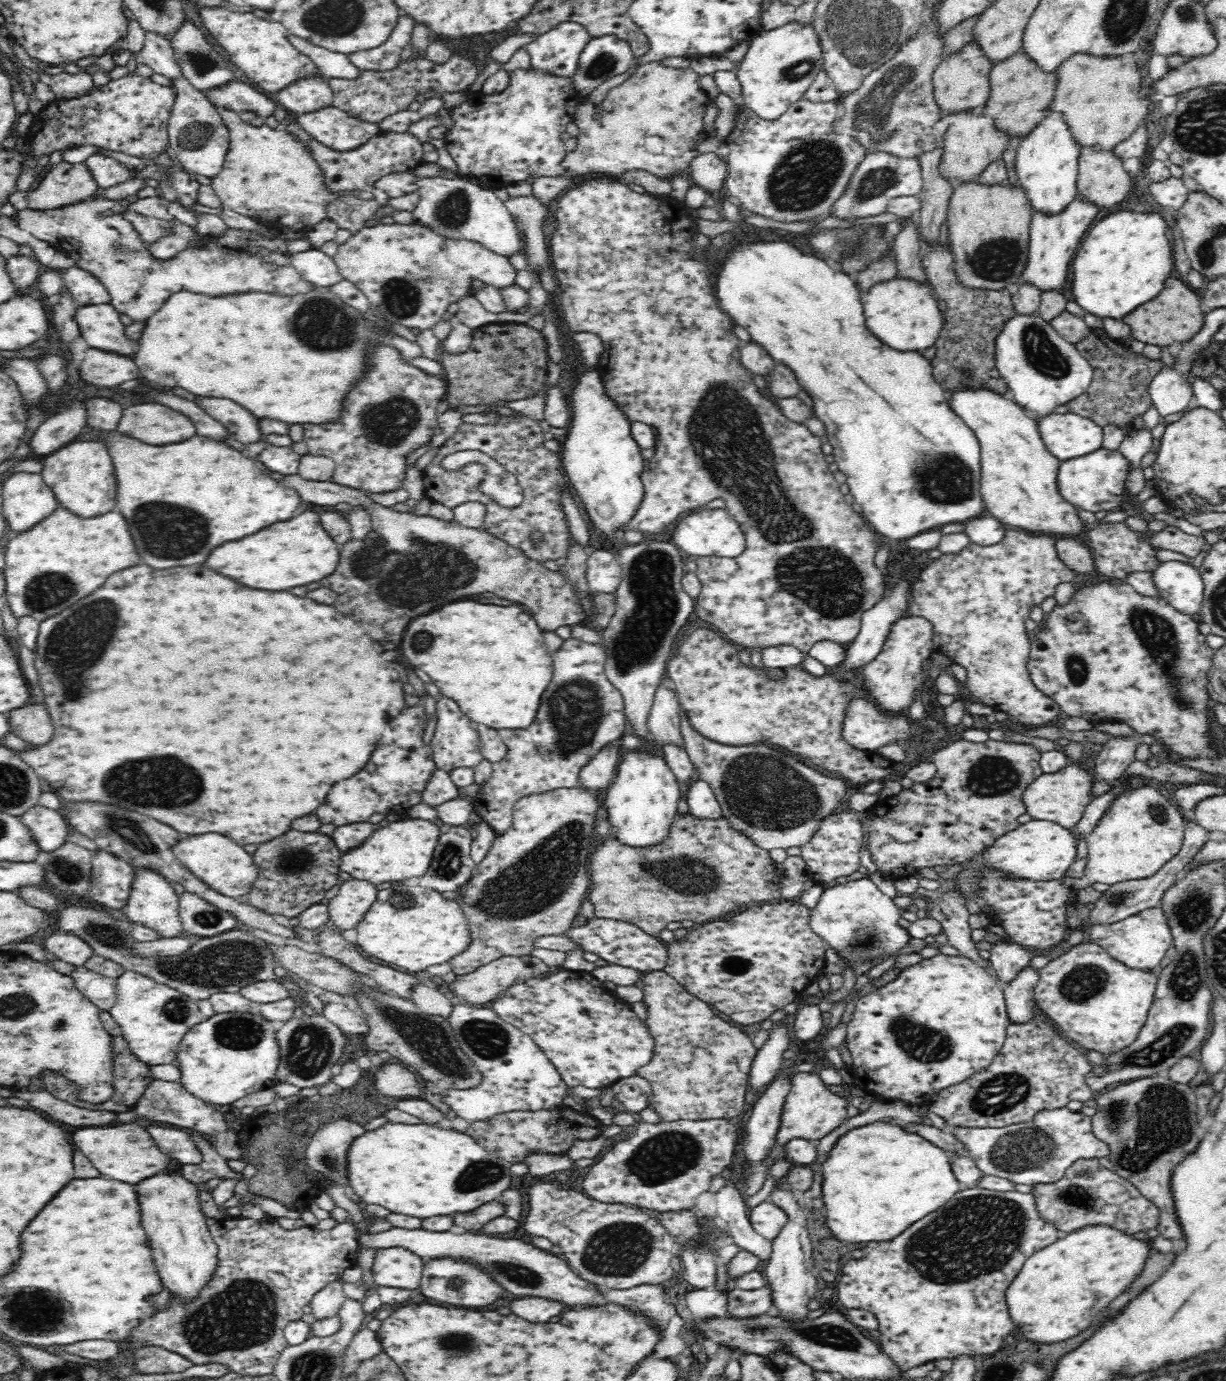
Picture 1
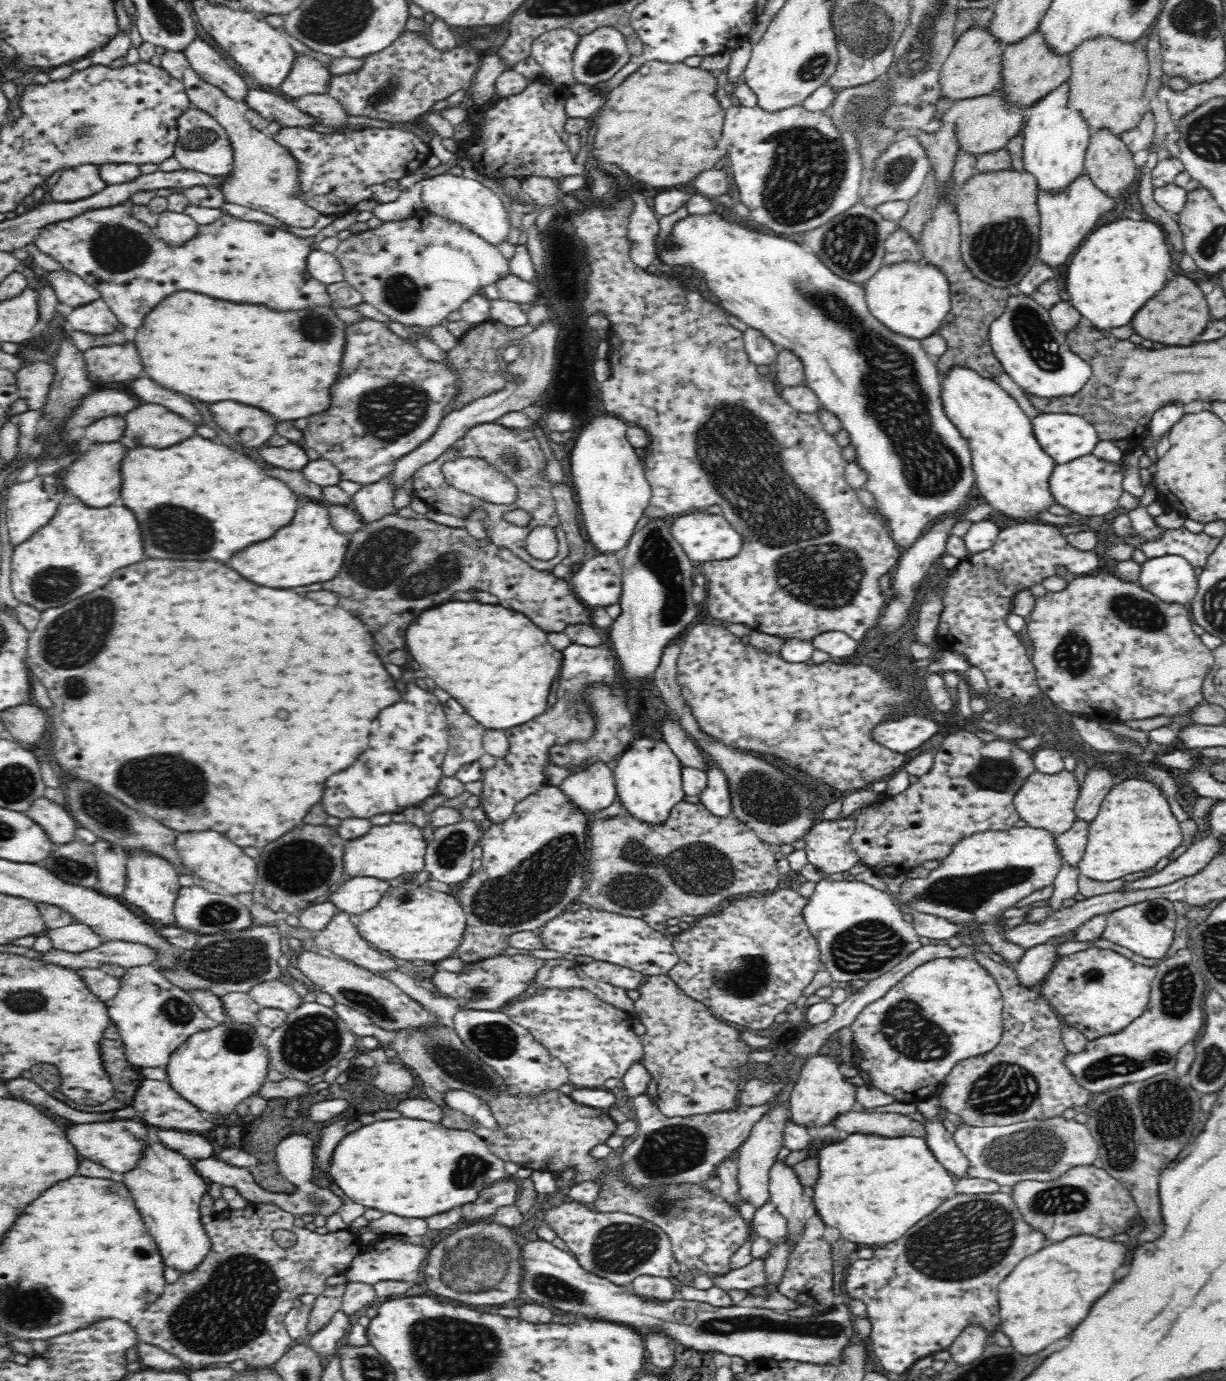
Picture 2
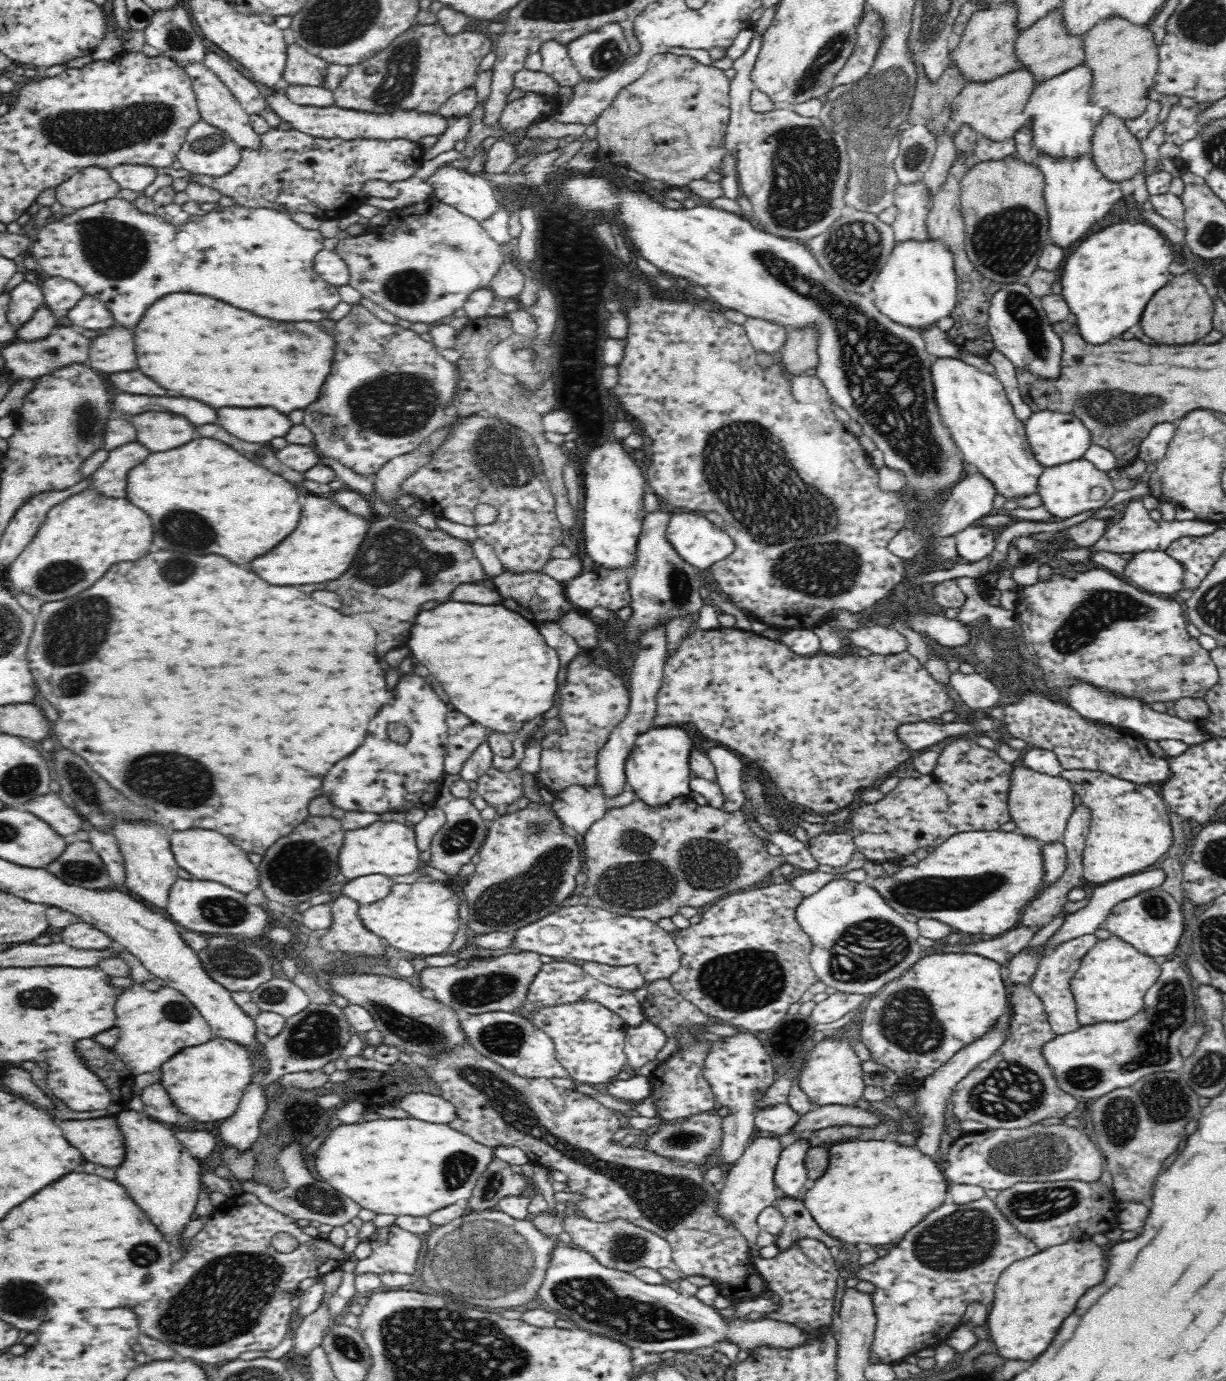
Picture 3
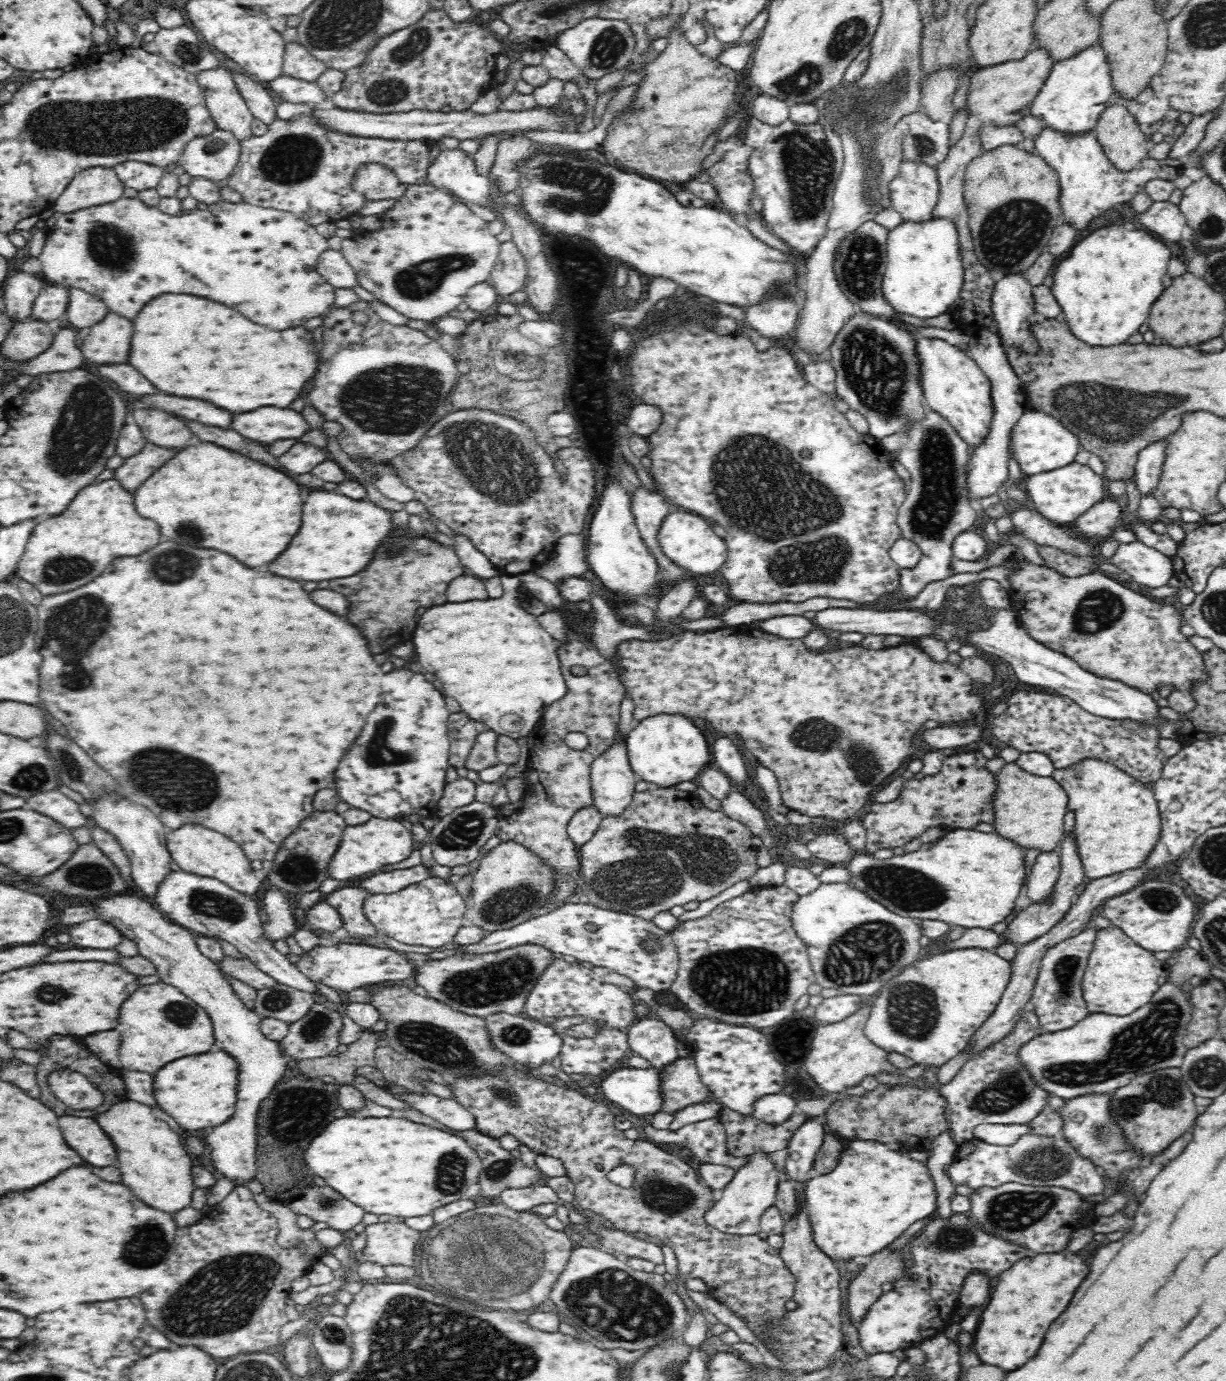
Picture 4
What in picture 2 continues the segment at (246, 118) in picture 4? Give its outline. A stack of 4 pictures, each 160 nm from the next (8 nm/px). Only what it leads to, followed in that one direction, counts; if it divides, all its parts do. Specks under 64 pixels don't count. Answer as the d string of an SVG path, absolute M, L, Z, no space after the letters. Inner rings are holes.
M158 50L154 61L164 69L172 79L180 81L186 90L190 103L204 111L208 111L225 132L232 149L233 161L229 173L223 177L216 186L224 197L224 203L245 206L250 210L257 210L272 215L282 222L284 226L310 228L316 224L321 215L318 210L309 206L307 200L302 197L302 165L300 161L290 153L290 149L281 146L274 137L267 136L258 131L245 119L241 104L226 97L220 89L202 83L190 63L186 60L182 51Z

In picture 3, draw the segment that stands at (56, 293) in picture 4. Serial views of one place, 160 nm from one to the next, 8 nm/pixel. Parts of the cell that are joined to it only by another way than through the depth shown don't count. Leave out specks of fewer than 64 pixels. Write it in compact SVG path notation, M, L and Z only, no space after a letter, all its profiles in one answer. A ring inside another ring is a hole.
M60 276L45 277L41 288L43 301L58 316L68 312L86 296L84 288L77 285L76 282Z

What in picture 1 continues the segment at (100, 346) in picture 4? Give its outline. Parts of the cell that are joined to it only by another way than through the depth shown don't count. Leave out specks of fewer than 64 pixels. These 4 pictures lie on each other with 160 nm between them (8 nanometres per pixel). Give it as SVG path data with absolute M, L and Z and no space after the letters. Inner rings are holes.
M90 347L84 351L84 358L77 370L87 386L120 386L136 378L138 366L132 360L104 354L102 350Z

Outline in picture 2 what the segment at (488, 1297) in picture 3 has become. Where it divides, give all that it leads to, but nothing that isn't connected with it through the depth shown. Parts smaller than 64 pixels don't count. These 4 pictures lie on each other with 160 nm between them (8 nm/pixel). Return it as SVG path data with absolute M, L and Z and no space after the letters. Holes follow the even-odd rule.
M489 1219L482 1221L462 1222L464 1230L454 1230L452 1238L440 1239L440 1246L428 1250L428 1258L424 1263L422 1280L426 1280L426 1288L436 1294L436 1298L448 1298L448 1302L462 1302L470 1306L492 1306L516 1300L516 1292L520 1292L521 1266L519 1266L520 1232L505 1226L496 1225Z

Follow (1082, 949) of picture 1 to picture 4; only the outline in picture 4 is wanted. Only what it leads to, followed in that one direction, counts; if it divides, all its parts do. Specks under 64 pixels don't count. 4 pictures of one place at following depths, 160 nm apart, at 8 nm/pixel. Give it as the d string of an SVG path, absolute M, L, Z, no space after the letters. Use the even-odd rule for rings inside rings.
M1114 925L1098 929L1081 980L1088 1013L1132 1014L1151 1002L1151 998L1164 986L1169 972L1168 964L1158 960L1153 952L1138 946L1122 929Z

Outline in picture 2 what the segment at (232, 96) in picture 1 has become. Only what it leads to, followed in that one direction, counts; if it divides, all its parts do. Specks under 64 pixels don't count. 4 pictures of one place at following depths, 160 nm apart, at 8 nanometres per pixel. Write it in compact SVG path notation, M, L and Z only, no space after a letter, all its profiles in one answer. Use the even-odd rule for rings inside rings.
M248 88L241 106L243 109L255 111L262 118L276 121L283 127L303 126L310 129L310 126L317 124L309 114L296 109L292 102L265 90Z

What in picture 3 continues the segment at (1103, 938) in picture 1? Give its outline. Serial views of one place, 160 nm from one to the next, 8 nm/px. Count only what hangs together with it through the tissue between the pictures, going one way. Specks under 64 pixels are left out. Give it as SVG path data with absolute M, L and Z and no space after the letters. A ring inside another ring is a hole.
M1159 887L1118 902L1105 918L1102 927L1106 928L1111 936L1127 942L1142 954L1152 958L1154 956L1169 958L1173 957L1184 931L1184 915L1174 897Z

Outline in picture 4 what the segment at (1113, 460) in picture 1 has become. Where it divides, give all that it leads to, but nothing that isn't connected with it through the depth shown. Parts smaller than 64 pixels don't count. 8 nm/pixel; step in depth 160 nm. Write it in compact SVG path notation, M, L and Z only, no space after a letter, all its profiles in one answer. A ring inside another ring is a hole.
M1072 462L1056 470L1030 475L1023 478L1021 487L1027 493L1034 508L1049 521L1054 520L1064 526L1072 524L1092 506L1108 496L1106 491L1107 481L1104 476L1096 474L1082 463Z

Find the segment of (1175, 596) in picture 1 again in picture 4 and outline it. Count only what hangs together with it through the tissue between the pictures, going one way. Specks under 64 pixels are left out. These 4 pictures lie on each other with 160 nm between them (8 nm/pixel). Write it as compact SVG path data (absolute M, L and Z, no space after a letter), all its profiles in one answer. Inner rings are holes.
M1139 541L1120 544L1110 561L1148 588L1166 586L1174 575L1173 563L1167 555Z

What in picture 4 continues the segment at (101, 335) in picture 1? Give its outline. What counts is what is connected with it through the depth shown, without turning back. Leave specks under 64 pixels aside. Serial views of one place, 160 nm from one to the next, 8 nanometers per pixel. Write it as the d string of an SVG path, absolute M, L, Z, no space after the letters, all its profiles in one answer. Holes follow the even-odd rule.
M66 287L68 291L68 322L76 328L90 328L94 322L102 320L102 316L108 312L104 302L100 302L100 299L89 292L80 290L79 288Z

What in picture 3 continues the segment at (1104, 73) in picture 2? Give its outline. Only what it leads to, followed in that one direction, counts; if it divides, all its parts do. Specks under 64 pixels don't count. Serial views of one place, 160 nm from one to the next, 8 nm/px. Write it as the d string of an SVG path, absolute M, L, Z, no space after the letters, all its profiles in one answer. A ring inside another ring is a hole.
M1106 18L1086 33L1081 43L1084 49L1082 63L1092 73L1090 105L1104 114L1115 114L1120 120L1138 118L1148 107L1148 92L1155 84L1158 70L1159 47L1150 29L1129 24L1123 18Z

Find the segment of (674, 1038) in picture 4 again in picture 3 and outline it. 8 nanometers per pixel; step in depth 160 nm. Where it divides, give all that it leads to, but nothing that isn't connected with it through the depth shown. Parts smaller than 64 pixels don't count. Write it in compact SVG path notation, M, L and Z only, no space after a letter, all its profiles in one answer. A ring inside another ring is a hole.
M647 1020L638 1026L629 1026L627 1042L625 1043L625 1056L630 1070L633 1073L638 1073L638 1070L642 1070L646 1064L662 1057L662 1050L666 1043L664 1032L656 1029Z

